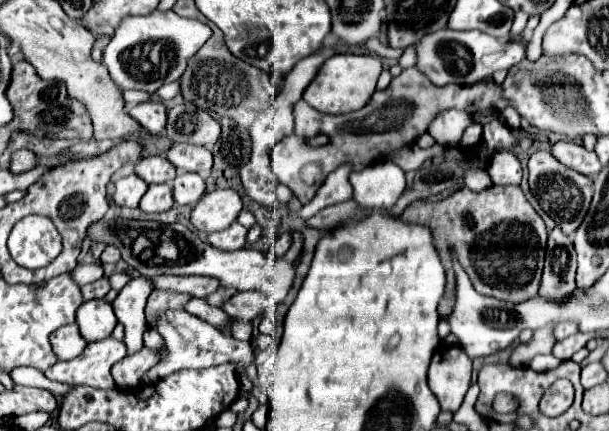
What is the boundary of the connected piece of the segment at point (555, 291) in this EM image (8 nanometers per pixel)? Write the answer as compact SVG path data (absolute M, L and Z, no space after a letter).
M559 226L549 232L545 270L541 278L539 294L547 298L565 298L575 290L575 270L577 254L569 236L563 234Z

